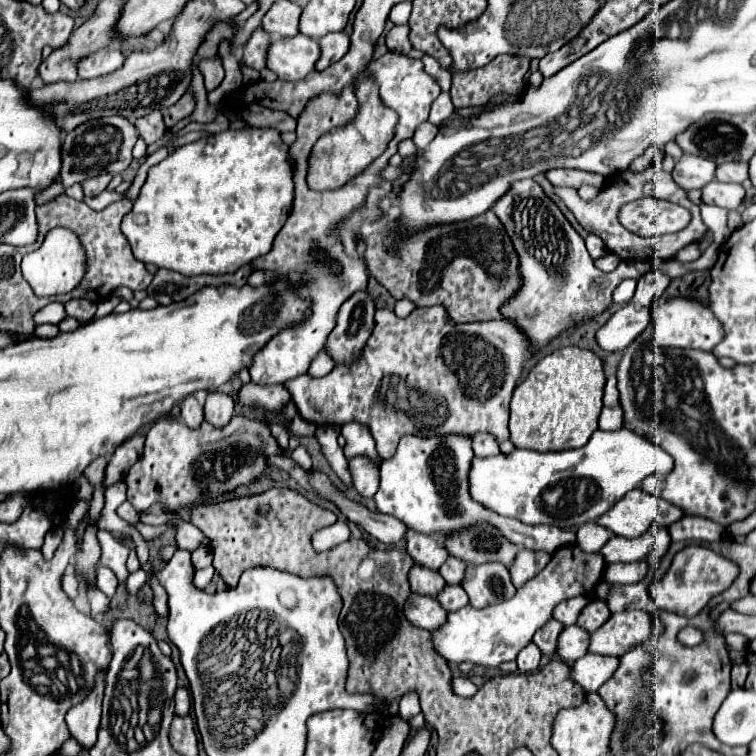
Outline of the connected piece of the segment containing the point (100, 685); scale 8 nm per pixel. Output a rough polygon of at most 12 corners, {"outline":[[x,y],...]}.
{"outline":[[105,674],[89,696],[67,712],[71,736],[91,748],[101,720]]}

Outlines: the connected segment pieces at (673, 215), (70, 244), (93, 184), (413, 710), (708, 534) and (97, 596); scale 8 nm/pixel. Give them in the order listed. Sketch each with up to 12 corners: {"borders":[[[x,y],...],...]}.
{"borders":[[[653,197],[625,204],[619,222],[637,236],[687,226],[683,206]],[[55,228],[25,254],[37,296],[71,292],[87,272],[75,232]],[[111,174],[83,182],[85,196],[97,196],[107,188]],[[417,692],[401,698],[399,716],[409,720],[421,712]],[[685,516],[669,526],[671,540],[717,542],[725,528]],[[95,586],[87,588],[91,616],[109,612],[111,600]]]}

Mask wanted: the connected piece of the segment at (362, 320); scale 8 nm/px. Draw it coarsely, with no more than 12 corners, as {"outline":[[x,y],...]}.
{"outline":[[375,300],[343,302],[325,344],[335,362],[357,358],[373,330]]}

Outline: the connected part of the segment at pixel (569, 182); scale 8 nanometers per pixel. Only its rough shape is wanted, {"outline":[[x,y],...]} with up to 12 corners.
{"outline":[[553,168],[545,176],[553,186],[579,188],[593,184],[601,188],[599,174]]}

